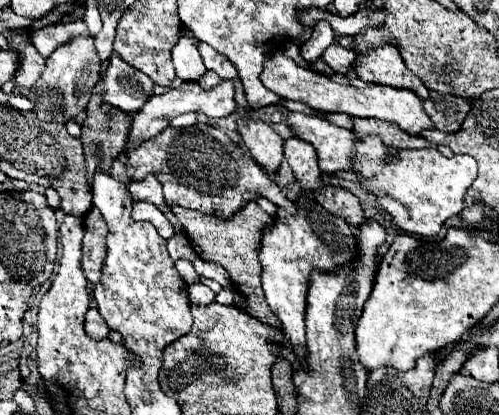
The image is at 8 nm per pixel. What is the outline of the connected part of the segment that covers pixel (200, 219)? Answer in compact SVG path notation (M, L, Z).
M254 201L248 203L240 213L230 217L228 221L220 221L214 215L196 213L196 211L178 207L178 205L174 205L172 213L182 223L182 227L186 231L186 237L192 243L198 257L202 257L204 261L214 261L228 271L234 289L240 295L244 295L246 313L252 315L254 319L266 323L266 325L282 327L282 323L272 315L270 307L266 305L266 299L264 299L264 293L262 293L262 287L260 287L262 265L258 265L258 241L262 241L262 229L266 229L266 225L270 225L272 217L264 209L260 209L258 203L254 203Z

